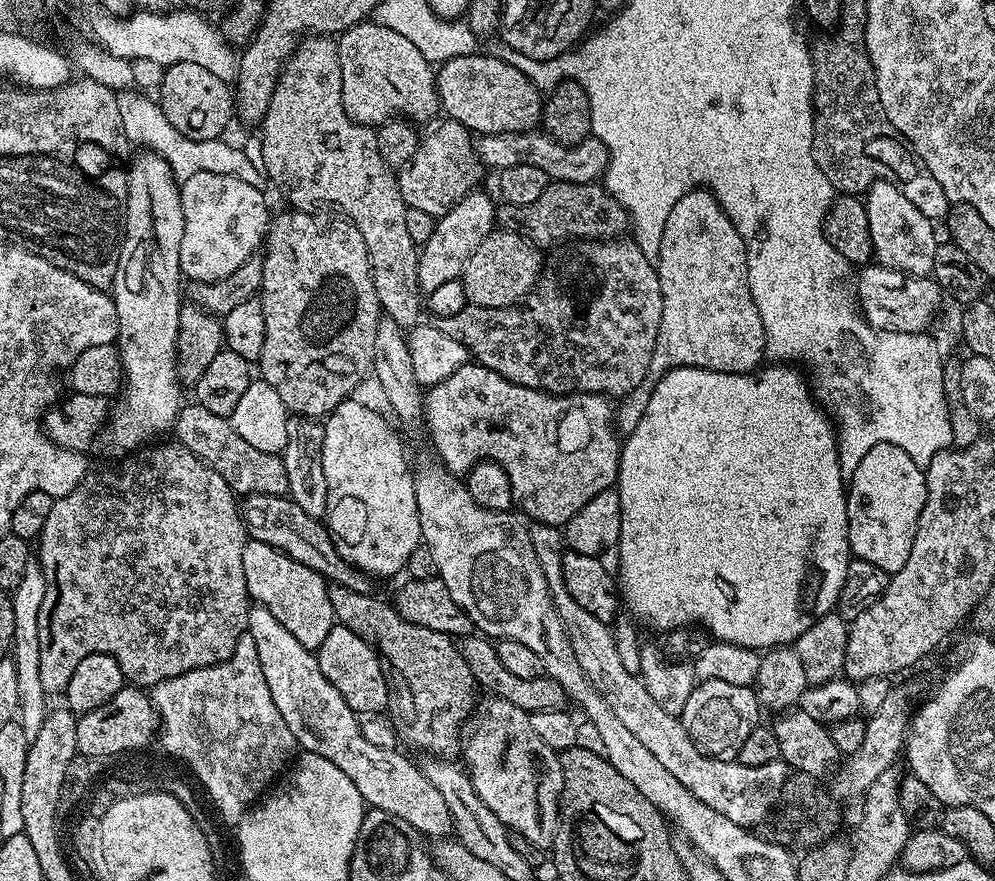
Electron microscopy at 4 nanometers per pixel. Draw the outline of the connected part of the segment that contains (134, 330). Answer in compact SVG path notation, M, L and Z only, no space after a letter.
M147 150L141 153L141 156L133 155L126 168L128 199L124 206L124 234L110 289L120 327L118 351L124 397L113 408L111 405L102 440L112 448L123 450L136 450L163 437L160 435L175 425L182 407L182 385L176 366L182 303L180 251L184 229L180 184L160 156Z

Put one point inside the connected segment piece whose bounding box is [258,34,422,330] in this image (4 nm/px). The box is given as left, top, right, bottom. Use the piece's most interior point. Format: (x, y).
(308, 146)

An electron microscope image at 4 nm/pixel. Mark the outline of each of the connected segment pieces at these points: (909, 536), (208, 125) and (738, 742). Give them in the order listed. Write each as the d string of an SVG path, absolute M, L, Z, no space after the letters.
M879 444L860 457L858 470L850 477L846 488L848 497L848 546L851 555L858 560L871 562L878 570L889 574L902 570L906 566L906 558L910 558L910 546L914 542L914 534L918 526L918 518L922 514L922 506L926 498L925 469L916 465L914 458L893 444Z
M194 62L169 64L163 72L158 103L170 126L191 140L221 139L228 123L234 120L234 92L229 81L218 78L218 74L210 74L210 70Z
M705 680L697 683L679 717L693 744L700 751L716 760L736 760L750 730L761 723L760 712L762 713L762 705L752 688L733 686L731 682Z

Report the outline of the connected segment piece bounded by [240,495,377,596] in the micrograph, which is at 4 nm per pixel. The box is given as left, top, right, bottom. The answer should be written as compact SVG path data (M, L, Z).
M245 495L240 505L245 533L249 539L282 550L288 557L314 570L324 580L337 587L354 590L355 593L367 596L377 591L377 581L369 573L361 571L342 558L329 527L321 519L314 518L303 511L290 497Z

